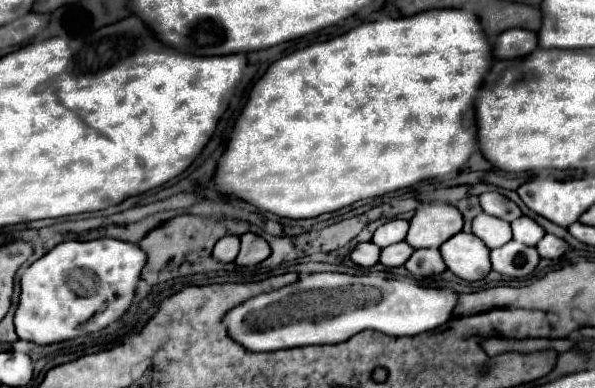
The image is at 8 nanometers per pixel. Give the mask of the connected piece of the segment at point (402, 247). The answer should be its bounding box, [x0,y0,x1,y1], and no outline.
[380,241,412,267]

